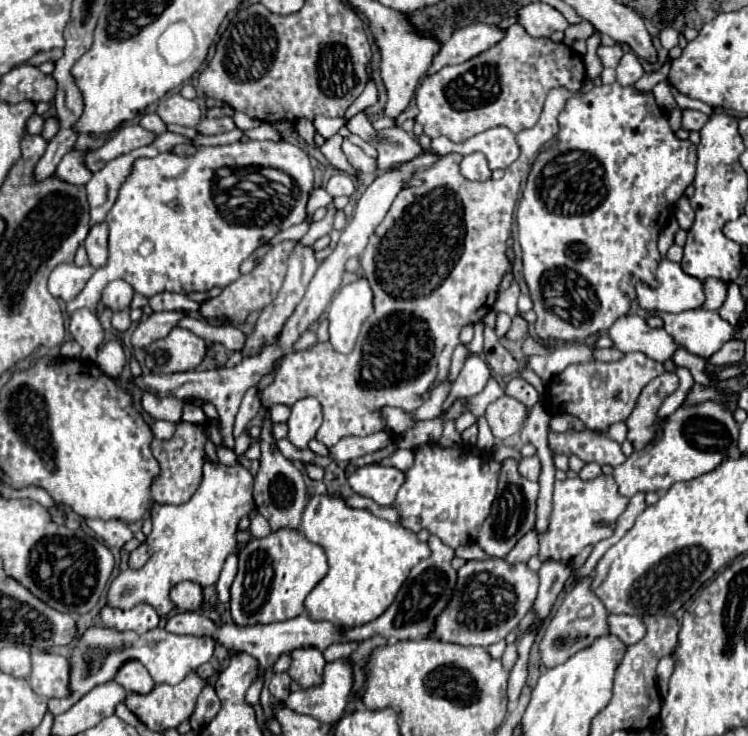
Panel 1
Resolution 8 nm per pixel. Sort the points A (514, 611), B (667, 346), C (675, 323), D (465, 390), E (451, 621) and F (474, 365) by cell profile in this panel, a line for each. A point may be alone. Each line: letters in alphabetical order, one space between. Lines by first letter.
A E
B
C
D F

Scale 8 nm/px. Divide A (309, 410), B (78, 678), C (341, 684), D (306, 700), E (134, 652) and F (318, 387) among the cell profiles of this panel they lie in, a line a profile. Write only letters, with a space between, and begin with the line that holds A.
A
B E
C D
F

